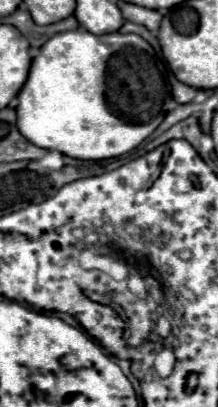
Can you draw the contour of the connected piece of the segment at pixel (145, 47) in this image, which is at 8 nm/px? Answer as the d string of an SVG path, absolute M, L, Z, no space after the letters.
M74 29L74 31L62 31L56 33L52 39L48 39L42 47L40 47L40 55L32 61L30 67L30 75L28 81L24 83L22 91L18 93L18 101L20 105L16 107L18 113L18 125L20 125L20 133L24 133L24 137L28 137L28 141L32 141L38 147L44 149L54 149L60 151L68 157L74 159L110 159L110 157L118 157L124 155L128 151L132 151L136 145L140 145L148 135L154 133L154 129L162 123L164 119L164 101L170 97L170 89L168 89L168 81L164 77L164 73L158 69L158 61L156 61L156 53L150 47L148 41L144 41L140 35L134 33L108 33L108 35L94 35L88 33L86 29Z

